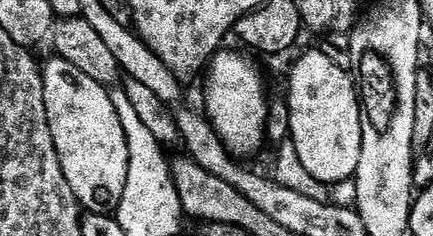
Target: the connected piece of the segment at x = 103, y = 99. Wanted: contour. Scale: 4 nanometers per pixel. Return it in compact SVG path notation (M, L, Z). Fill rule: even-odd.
M51 56L47 63L44 61L41 69L45 112L61 160L61 172L65 172L65 180L69 180L69 188L73 188L84 211L110 215L117 210L125 189L129 151L108 87L58 56Z

